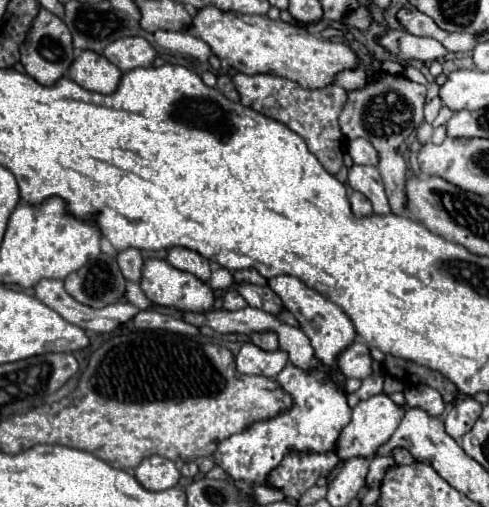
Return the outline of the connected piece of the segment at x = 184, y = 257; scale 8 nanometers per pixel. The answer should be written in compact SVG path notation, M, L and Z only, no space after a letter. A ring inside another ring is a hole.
M172 247L168 251L168 263L180 271L188 271L188 273L196 275L204 283L208 283L210 273L212 273L208 267L208 259L186 247Z

